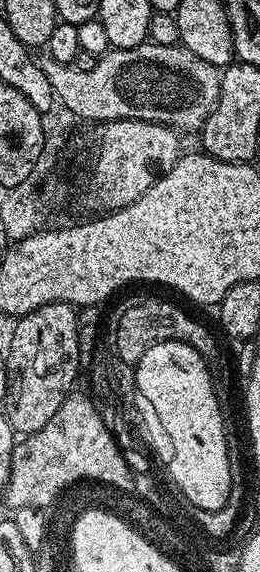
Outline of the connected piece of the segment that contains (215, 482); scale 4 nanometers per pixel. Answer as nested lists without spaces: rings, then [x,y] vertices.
[[[187,343],[181,346],[157,346],[157,350],[147,350],[145,362],[141,362],[141,390],[152,399],[161,418],[165,418],[169,434],[173,434],[173,446],[177,446],[173,470],[168,477],[173,478],[175,484],[196,507],[219,511],[227,504],[235,470],[229,467],[229,442],[225,439],[225,418],[221,415],[223,403],[216,399],[212,380],[209,365]]]

